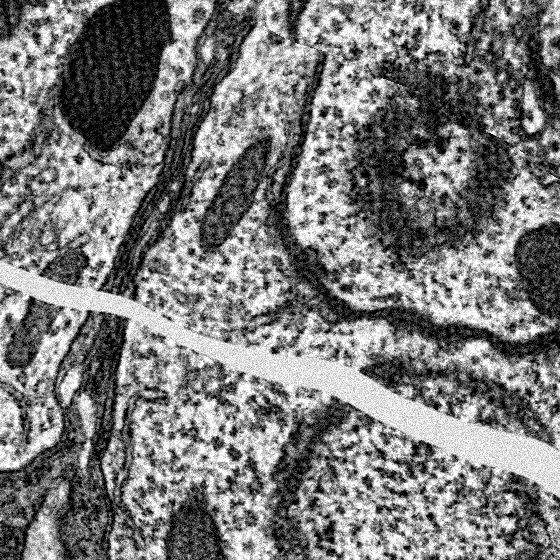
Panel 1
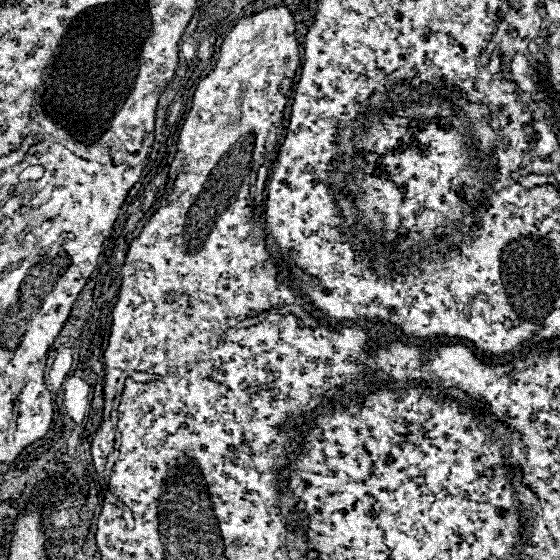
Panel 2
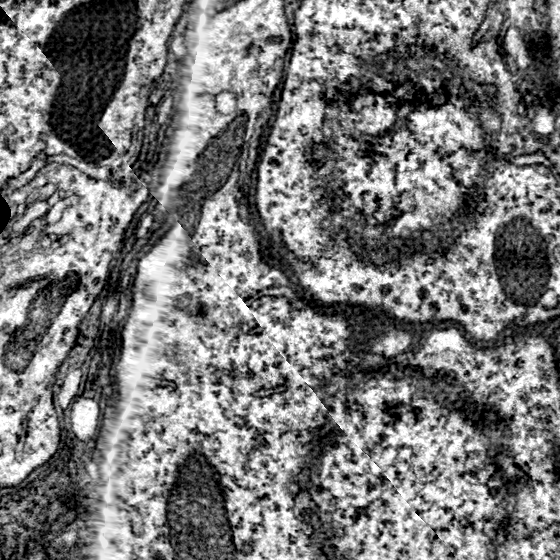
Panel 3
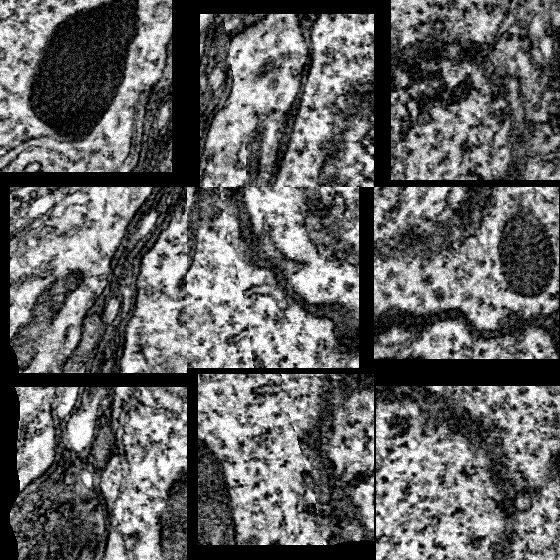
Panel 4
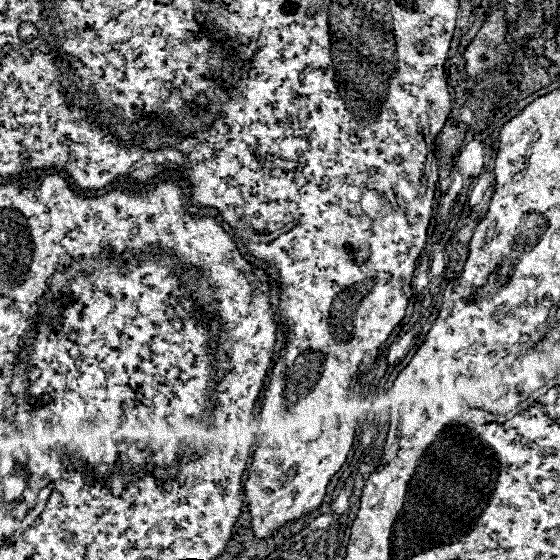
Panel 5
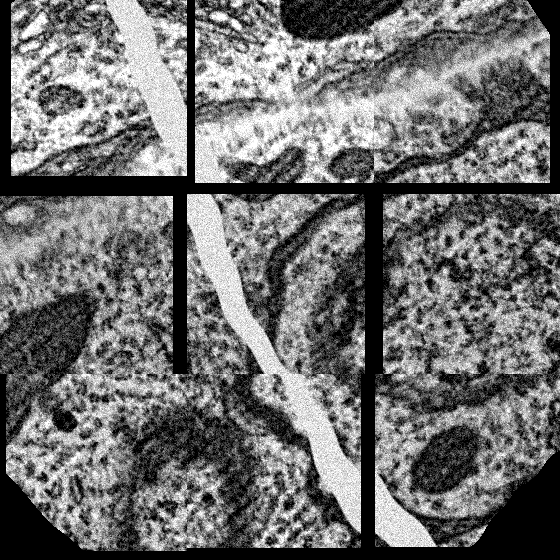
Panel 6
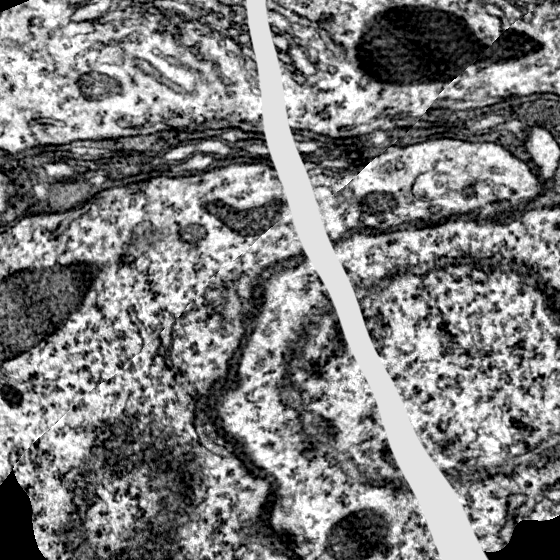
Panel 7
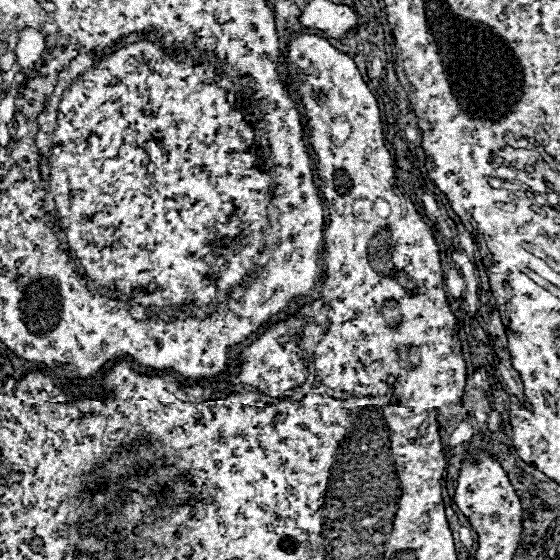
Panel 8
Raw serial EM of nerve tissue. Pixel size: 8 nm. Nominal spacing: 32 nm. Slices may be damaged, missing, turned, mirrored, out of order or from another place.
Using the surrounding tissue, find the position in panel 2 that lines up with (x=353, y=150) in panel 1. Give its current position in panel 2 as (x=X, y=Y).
(x=335, y=151)

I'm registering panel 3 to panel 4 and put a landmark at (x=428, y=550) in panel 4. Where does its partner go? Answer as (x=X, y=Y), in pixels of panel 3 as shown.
(x=440, y=559)

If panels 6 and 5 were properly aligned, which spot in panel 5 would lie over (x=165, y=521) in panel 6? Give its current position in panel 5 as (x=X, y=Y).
(x=148, y=18)

